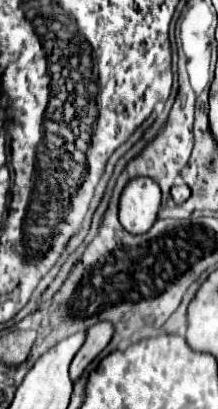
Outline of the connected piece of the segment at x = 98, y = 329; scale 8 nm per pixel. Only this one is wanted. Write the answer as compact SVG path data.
M108 321L96 323L86 331L86 341L84 341L82 349L78 349L78 353L74 355L74 361L70 363L70 379L74 383L84 373L84 369L98 357L98 353L108 345L108 341L112 339L112 333L114 333L114 329Z

